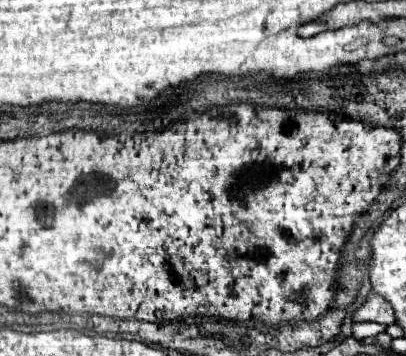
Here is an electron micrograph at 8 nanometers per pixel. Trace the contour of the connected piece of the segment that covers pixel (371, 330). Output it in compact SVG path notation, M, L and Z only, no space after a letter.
M354 323L352 327L352 337L356 339L366 339L366 337L374 337L378 333L382 333L386 327L378 325L378 323Z

